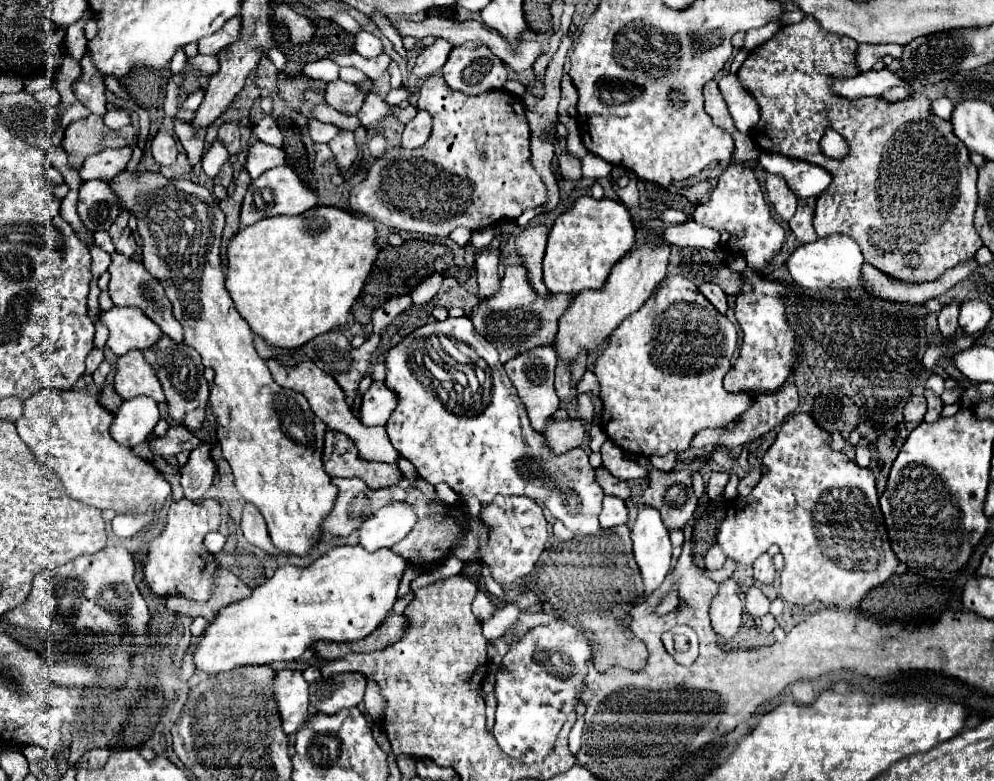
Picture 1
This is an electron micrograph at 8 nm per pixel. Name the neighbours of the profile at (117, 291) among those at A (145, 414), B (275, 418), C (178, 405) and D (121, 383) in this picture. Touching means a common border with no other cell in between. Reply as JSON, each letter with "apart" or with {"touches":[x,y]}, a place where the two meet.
{"A":"apart","B":{"touches":[166,297]},"C":{"touches":[172,340]},"D":"apart"}

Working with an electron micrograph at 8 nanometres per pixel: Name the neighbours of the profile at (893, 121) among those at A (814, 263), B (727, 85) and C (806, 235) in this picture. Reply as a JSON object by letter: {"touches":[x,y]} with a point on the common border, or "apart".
{"A":{"touches":[851,238]},"B":{"touches":[753,98]},"C":{"touches":[812,219]}}

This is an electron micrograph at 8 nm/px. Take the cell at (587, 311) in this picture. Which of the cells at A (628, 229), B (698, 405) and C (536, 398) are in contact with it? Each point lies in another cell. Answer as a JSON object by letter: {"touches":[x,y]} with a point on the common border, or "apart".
{"A":{"touches":[607,277]},"B":{"touches":[629,315]},"C":{"touches":[555,352]}}

